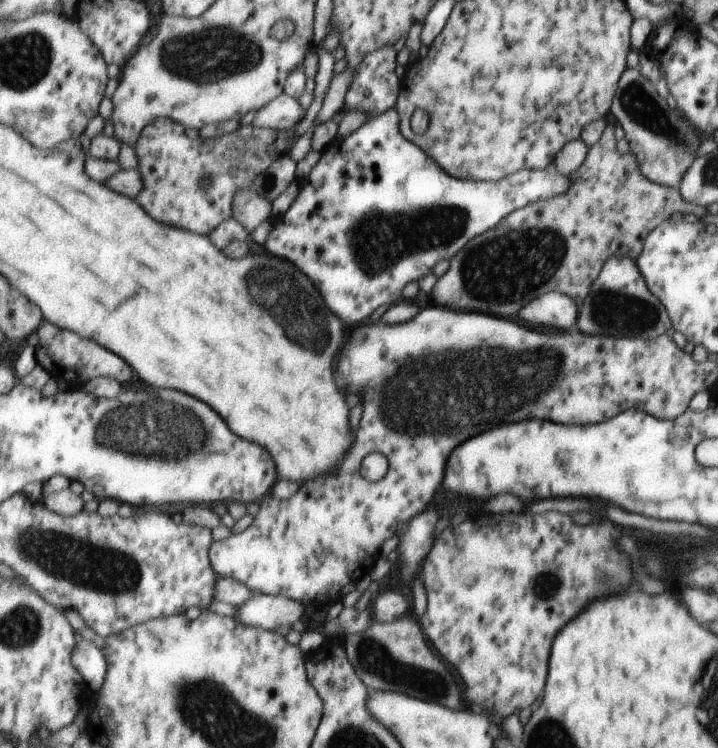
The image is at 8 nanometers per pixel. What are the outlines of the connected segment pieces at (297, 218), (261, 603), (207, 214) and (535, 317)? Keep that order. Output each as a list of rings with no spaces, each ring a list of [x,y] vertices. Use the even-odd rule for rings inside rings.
[[[394,108],[389,109],[384,115],[377,117],[374,121],[366,121],[363,126],[360,126],[350,136],[337,139],[330,146],[321,152],[321,160],[314,166],[308,179],[302,181],[301,192],[298,197],[291,203],[290,209],[282,214],[280,224],[274,227],[267,243],[266,250],[280,258],[290,261],[292,265],[298,266],[300,270],[312,282],[314,282],[319,292],[323,294],[326,300],[327,308],[340,318],[340,321],[348,326],[360,324],[364,322],[374,310],[378,310],[380,306],[392,304],[400,298],[400,292],[404,288],[406,282],[414,282],[416,278],[428,274],[432,270],[432,266],[436,262],[444,259],[450,260],[457,255],[472,239],[479,235],[483,235],[487,231],[495,228],[502,220],[507,219],[513,211],[526,207],[529,203],[536,203],[540,200],[552,199],[563,196],[569,192],[573,181],[568,174],[546,172],[543,170],[525,169],[517,171],[512,175],[506,176],[498,181],[474,181],[456,179],[449,176],[434,160],[431,160],[422,149],[417,148],[411,141],[402,137],[399,132],[399,117]]]
[[[256,593],[249,603],[237,608],[235,618],[240,623],[266,631],[281,632],[294,622],[307,619],[302,603],[279,595]]]
[[[157,119],[151,123],[143,133],[140,141],[135,145],[139,158],[136,169],[142,174],[145,188],[138,196],[138,202],[160,222],[168,226],[178,226],[200,235],[210,235],[224,222],[234,218],[235,201],[239,193],[252,190],[255,181],[268,171],[283,155],[290,152],[295,128],[275,130],[257,129],[254,124],[240,127],[232,133],[206,140],[198,137],[196,140],[186,134],[186,127],[172,119]]]
[[[553,291],[532,300],[519,316],[534,327],[550,326],[558,330],[570,330],[578,323],[580,306],[566,294]]]

